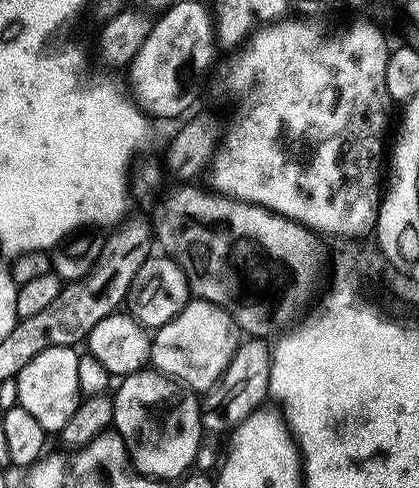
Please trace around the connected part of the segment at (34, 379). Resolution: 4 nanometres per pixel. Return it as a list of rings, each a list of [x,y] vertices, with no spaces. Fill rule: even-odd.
[[[70,345],[65,347],[49,347],[41,351],[20,371],[17,378],[17,391],[19,392],[19,403],[41,423],[41,427],[46,429],[48,434],[58,434],[60,429],[69,423],[73,411],[79,405],[81,394],[77,383],[77,363],[80,354]]]

